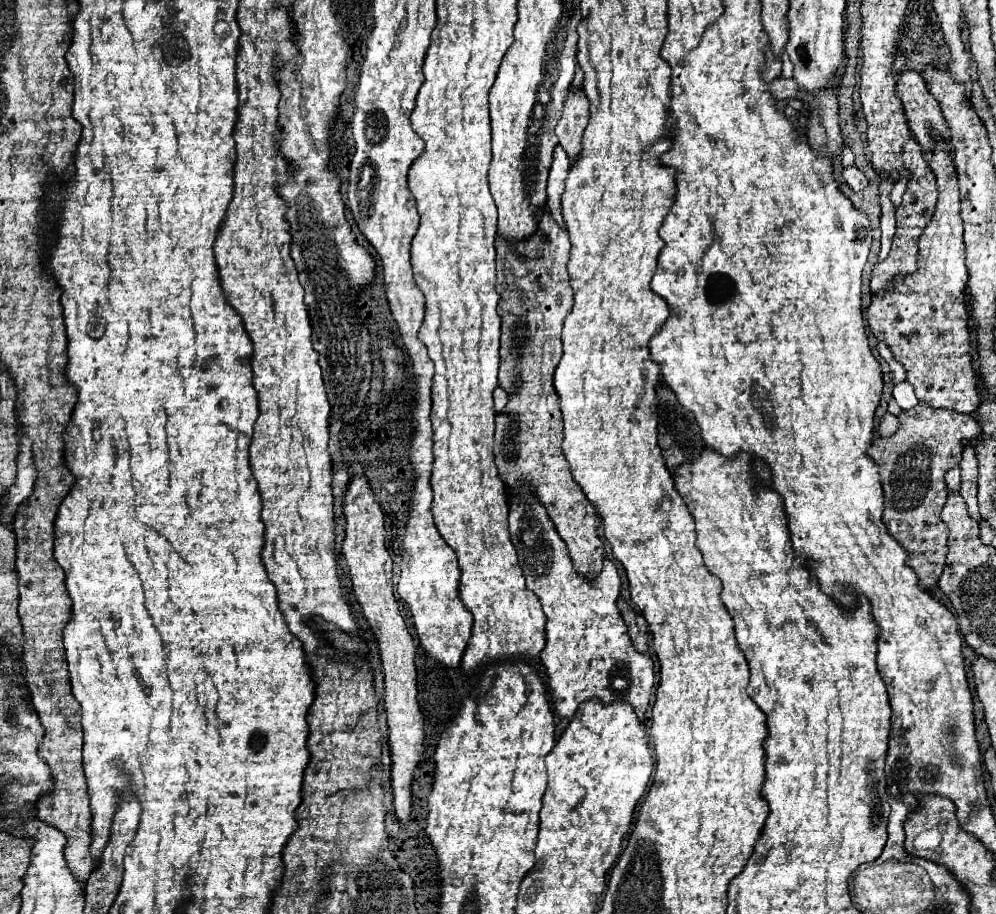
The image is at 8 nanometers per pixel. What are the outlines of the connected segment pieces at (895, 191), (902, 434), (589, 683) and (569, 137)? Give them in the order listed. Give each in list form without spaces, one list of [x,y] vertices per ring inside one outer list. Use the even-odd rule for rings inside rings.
[[[902,171],[902,179],[890,191],[890,201],[894,203],[894,207],[898,207],[900,201],[902,201],[902,195],[906,191],[906,181],[908,181],[908,175],[906,175],[906,171]]]
[[[918,403],[912,411],[902,411],[898,415],[900,429],[892,437],[876,439],[868,455],[880,467],[880,481],[884,487],[884,525],[888,531],[904,545],[910,553],[908,565],[916,571],[920,585],[932,589],[942,573],[946,559],[948,527],[940,519],[940,511],[946,503],[946,481],[944,475],[952,467],[940,467],[940,461],[956,463],[964,449],[964,441],[976,439],[980,435],[980,425],[974,415],[958,413],[952,409],[932,409],[928,403]],[[906,523],[908,527],[898,527]]]
[[[512,497],[510,499],[510,537],[518,551],[520,567],[526,577],[526,585],[534,591],[542,603],[542,611],[546,615],[546,647],[540,653],[540,663],[544,665],[552,709],[558,717],[572,719],[578,705],[584,701],[598,699],[600,703],[614,703],[622,701],[634,707],[640,721],[644,721],[646,707],[652,699],[654,689],[654,665],[648,657],[638,653],[632,647],[632,641],[626,631],[626,623],[618,609],[618,595],[620,595],[620,575],[616,565],[610,559],[604,559],[602,573],[596,579],[586,579],[576,573],[572,561],[568,557],[568,549],[560,535],[554,529],[554,523],[546,515],[546,509],[534,497]]]
[[[568,89],[562,117],[556,123],[556,135],[560,139],[560,145],[566,149],[570,159],[574,159],[580,151],[580,139],[584,133],[584,127],[588,125],[588,97],[584,91],[572,91]]]

